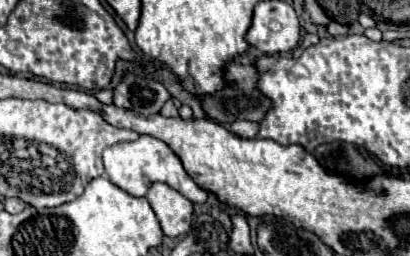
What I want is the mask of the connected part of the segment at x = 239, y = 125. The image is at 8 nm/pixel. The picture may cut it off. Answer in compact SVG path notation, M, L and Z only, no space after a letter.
M235 120L231 124L231 132L239 138L255 138L255 122L247 122L247 120Z

